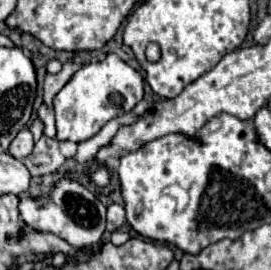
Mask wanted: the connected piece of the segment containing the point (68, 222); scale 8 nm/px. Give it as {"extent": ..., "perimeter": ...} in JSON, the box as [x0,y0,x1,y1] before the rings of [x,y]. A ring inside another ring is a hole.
{"extent":[19,180,107,248],"perimeter":[[[73,180],[57,182],[49,198],[23,198],[19,204],[21,220],[27,226],[39,232],[57,234],[75,248],[97,248],[101,244],[101,238],[107,228],[105,212],[107,208],[101,204],[101,200],[91,190]]]}

